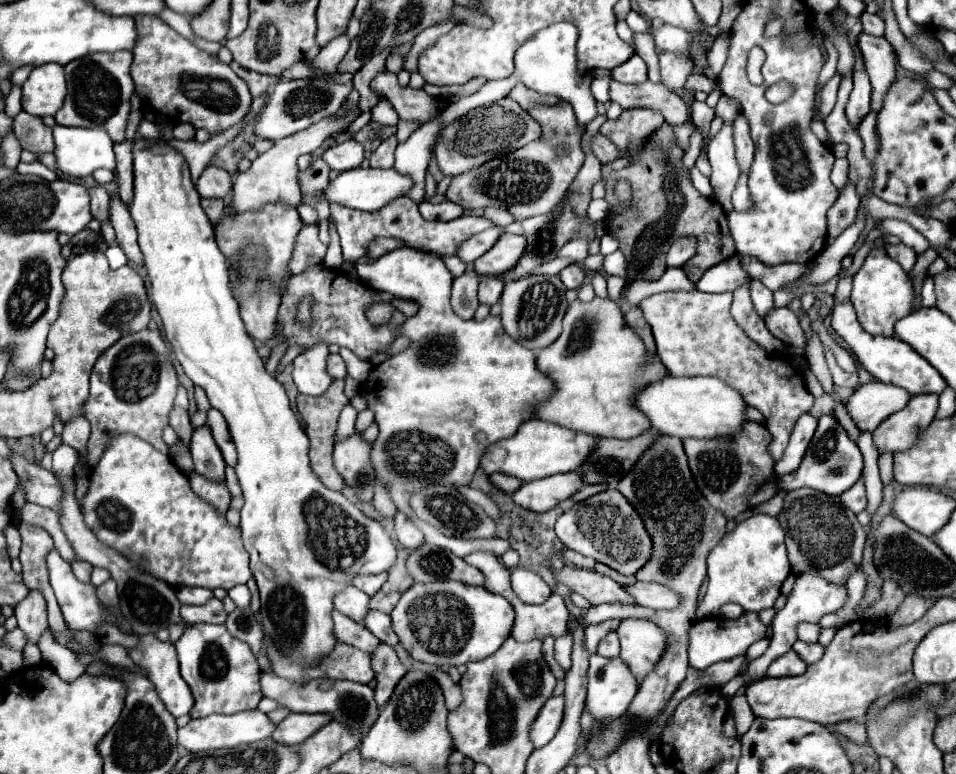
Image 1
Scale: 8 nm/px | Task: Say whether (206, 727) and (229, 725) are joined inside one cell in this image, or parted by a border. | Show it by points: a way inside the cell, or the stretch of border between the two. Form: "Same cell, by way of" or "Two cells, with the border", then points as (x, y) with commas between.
Same cell, by way of (218, 729)

